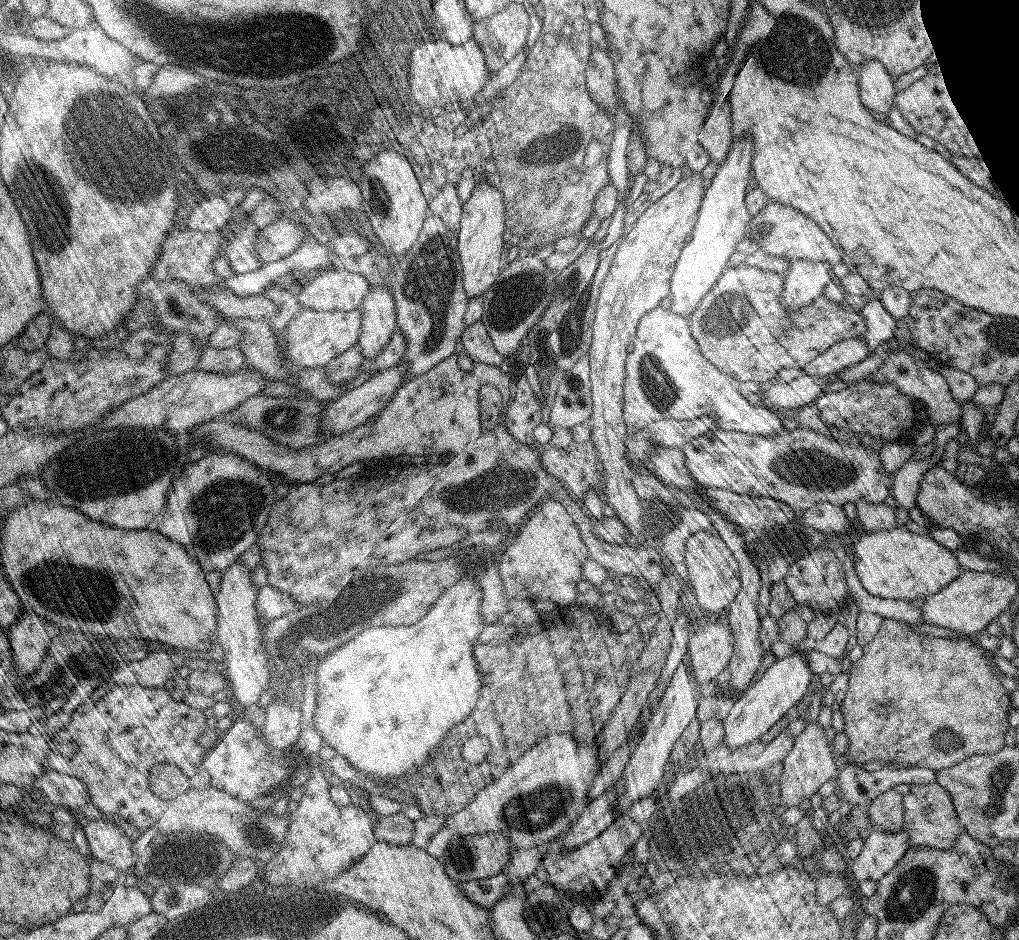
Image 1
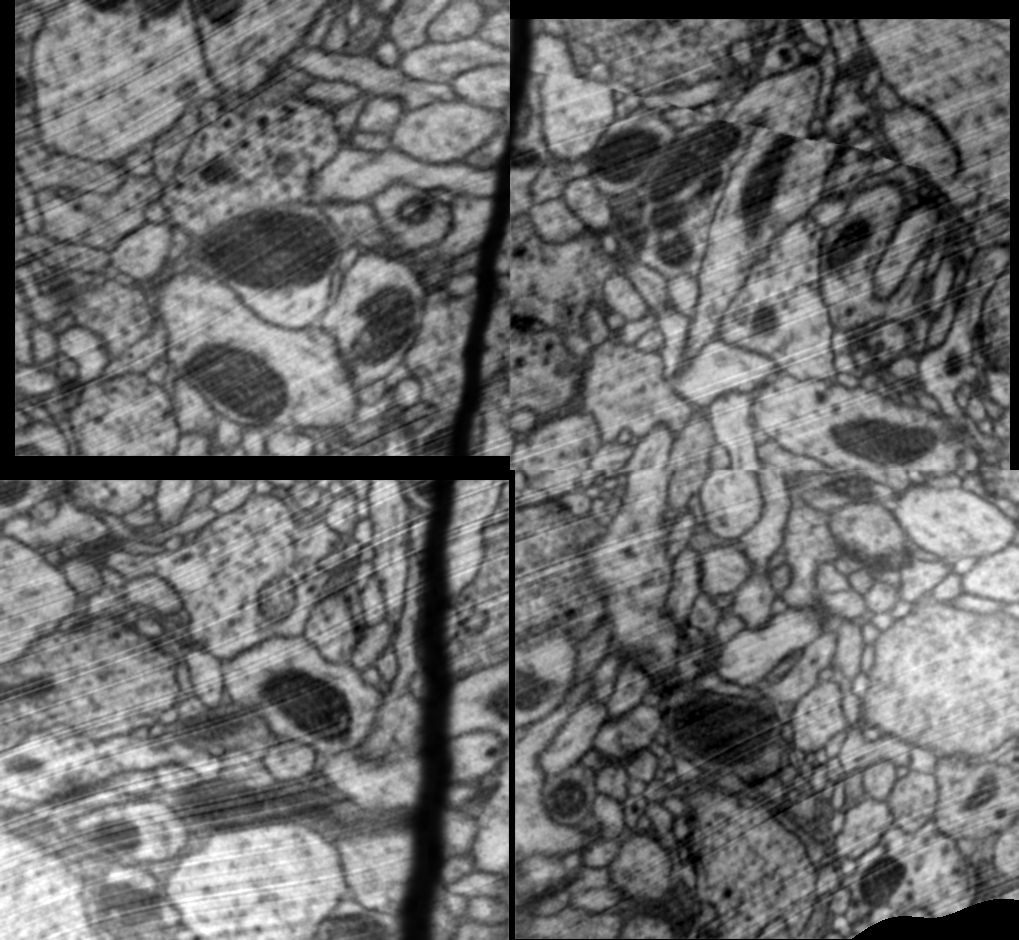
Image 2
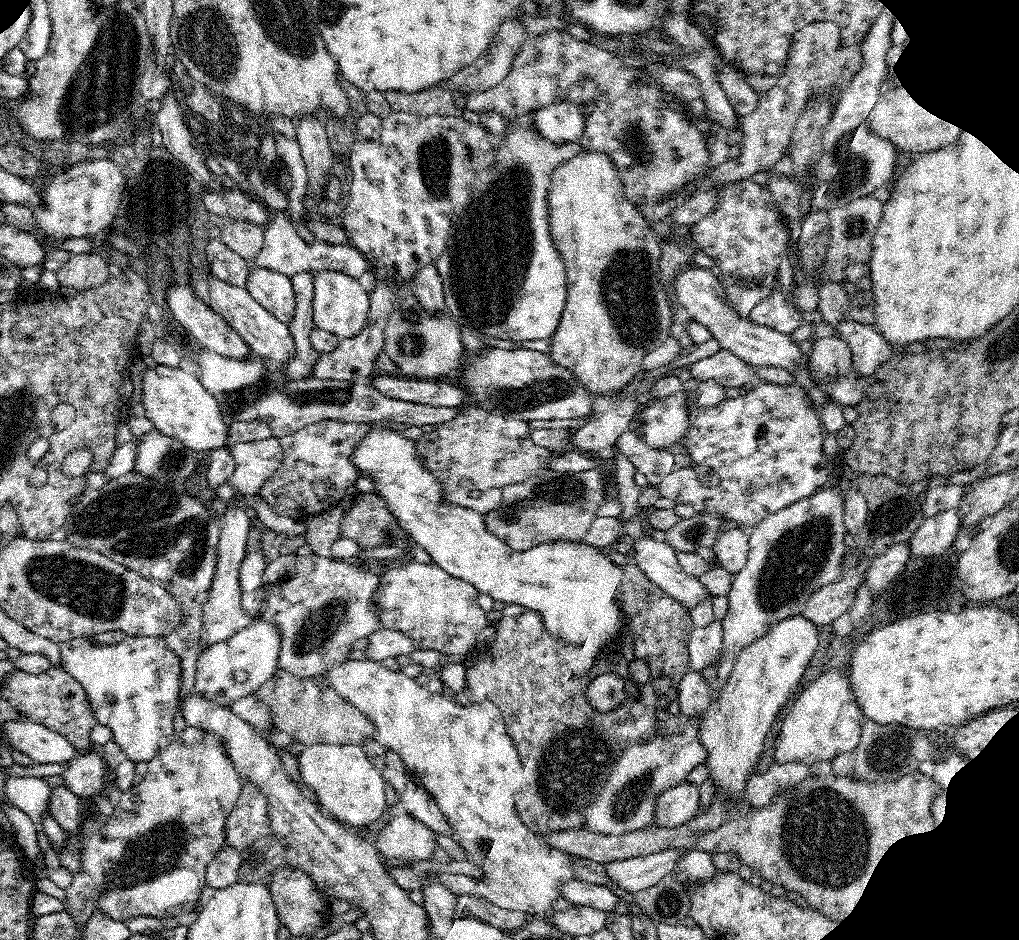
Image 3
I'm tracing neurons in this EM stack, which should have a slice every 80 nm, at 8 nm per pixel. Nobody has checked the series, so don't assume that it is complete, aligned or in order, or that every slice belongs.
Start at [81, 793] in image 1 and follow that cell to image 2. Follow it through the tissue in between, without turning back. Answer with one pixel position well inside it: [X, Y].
[143, 590]

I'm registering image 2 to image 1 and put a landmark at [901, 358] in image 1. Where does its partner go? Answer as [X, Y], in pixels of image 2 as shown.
[965, 344]

